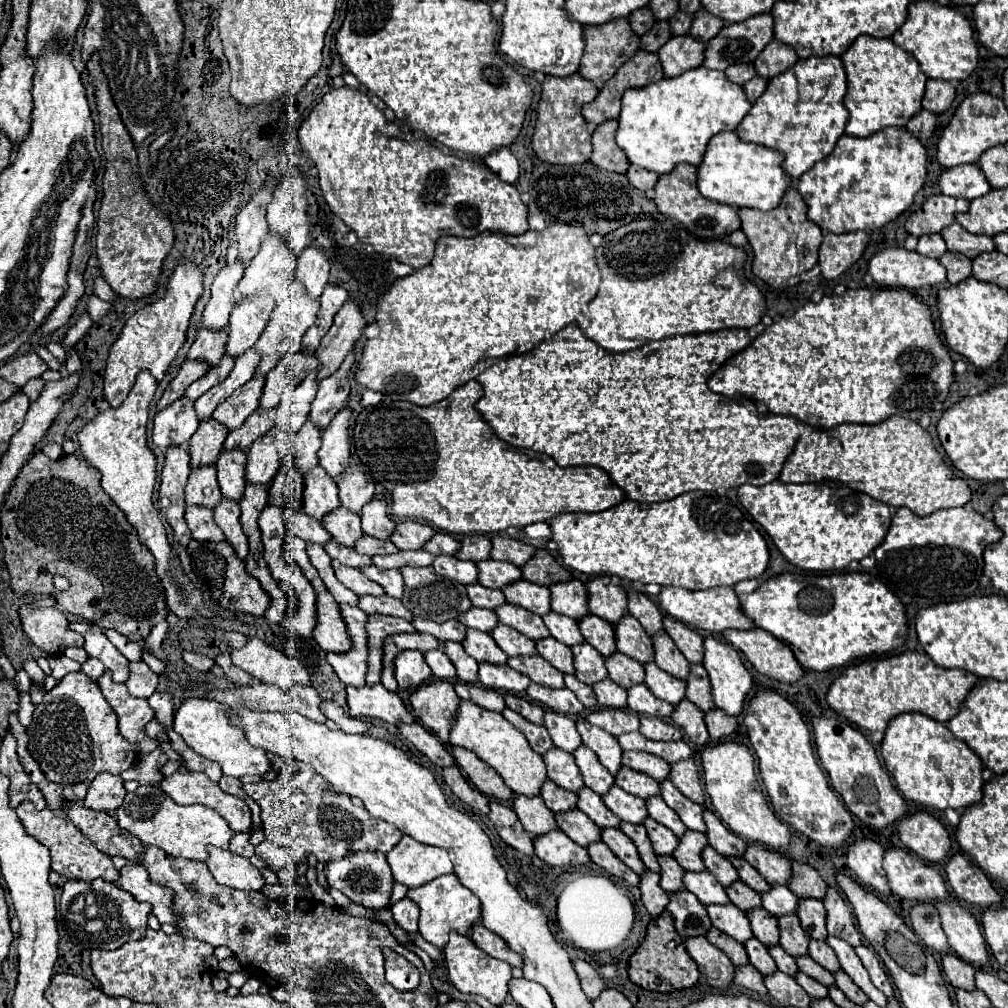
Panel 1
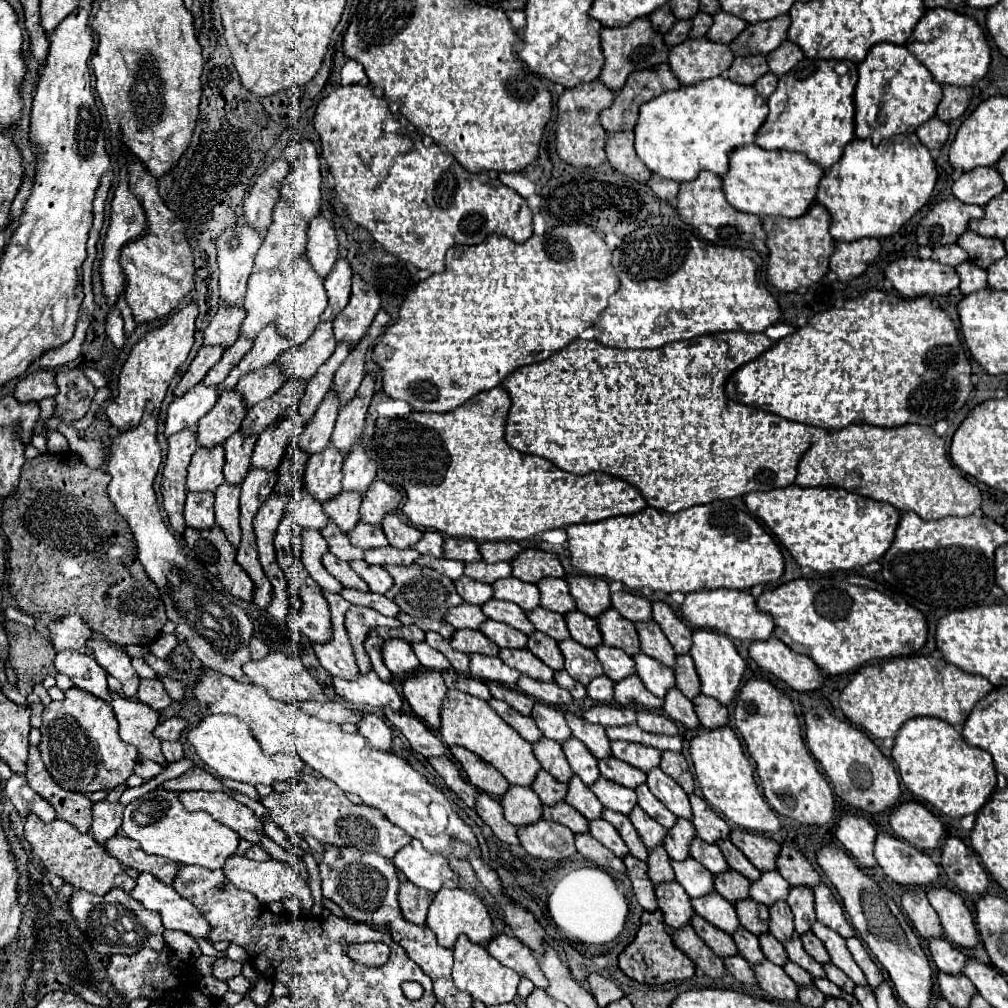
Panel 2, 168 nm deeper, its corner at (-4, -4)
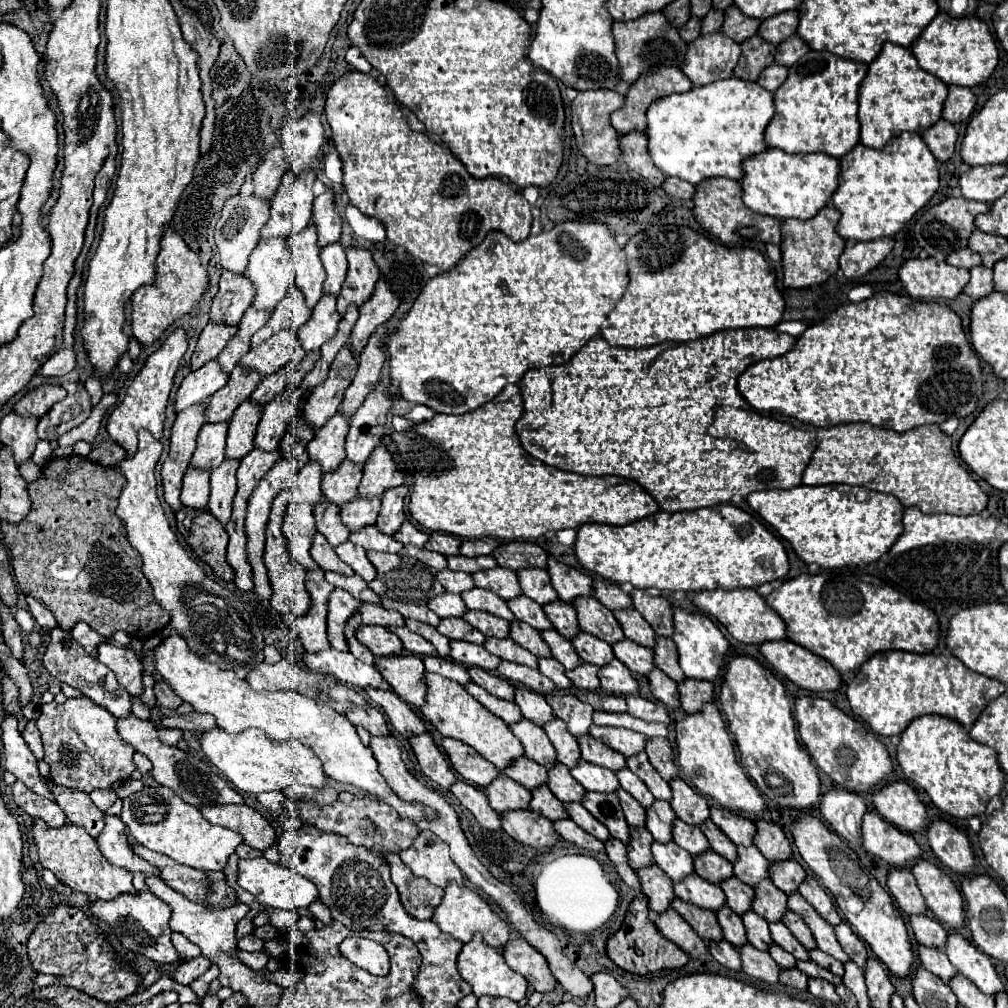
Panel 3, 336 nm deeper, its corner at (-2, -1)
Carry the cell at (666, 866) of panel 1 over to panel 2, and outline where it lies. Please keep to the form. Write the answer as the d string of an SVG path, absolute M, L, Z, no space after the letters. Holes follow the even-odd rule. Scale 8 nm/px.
M663 847L649 851L647 865L649 865L649 877L651 877L653 883L661 885L661 883L675 881L675 873L673 873L673 867L671 867L671 857L667 855L667 851Z

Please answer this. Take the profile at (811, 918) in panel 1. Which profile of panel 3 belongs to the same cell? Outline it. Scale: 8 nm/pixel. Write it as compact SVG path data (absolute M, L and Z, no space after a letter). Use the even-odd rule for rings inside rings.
M789 858L789 860L779 860L779 862L771 862L769 866L769 878L773 880L775 886L779 886L785 894L791 894L797 890L797 886L801 884L801 878L805 878L805 870L803 866Z

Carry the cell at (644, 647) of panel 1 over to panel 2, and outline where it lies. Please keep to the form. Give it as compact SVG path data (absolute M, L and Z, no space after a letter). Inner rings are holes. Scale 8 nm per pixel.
M609 609L603 615L599 615L597 623L603 633L605 645L617 647L631 657L635 653L641 653L641 641L635 631L635 623L625 619L617 609Z

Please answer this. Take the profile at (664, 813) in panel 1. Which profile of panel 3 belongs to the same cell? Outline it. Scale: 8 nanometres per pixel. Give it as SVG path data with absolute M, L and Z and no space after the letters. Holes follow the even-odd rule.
M629 768L617 770L615 776L617 776L621 788L627 790L643 808L649 808L649 806L655 802L655 798L653 798L653 794L649 792L649 788L647 788L647 786L629 770Z

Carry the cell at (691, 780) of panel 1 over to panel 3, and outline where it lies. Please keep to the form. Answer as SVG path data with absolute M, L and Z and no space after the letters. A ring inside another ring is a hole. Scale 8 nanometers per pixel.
M647 738L645 752L647 752L653 768L661 774L661 778L667 780L667 778L679 776L679 770L677 770L675 758L673 758L673 748L667 738Z

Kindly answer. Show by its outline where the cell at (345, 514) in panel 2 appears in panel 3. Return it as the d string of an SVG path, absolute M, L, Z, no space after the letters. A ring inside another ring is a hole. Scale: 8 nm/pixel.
M343 460L339 468L323 472L323 478L321 478L323 496L337 506L351 502L357 496L357 486L361 482L361 476L363 476L363 466Z

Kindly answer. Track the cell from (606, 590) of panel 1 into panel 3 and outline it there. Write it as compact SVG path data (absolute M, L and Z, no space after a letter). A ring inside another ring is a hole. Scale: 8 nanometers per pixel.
M549 556L547 560L547 572L551 578L551 584L559 596L559 600L571 602L577 596L591 596L591 576L579 572L573 566L567 566L559 560L555 560L553 556Z

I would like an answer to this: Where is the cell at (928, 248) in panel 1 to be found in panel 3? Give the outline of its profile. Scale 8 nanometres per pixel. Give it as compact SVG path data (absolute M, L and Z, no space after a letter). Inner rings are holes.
M965 248L965 250L961 250L961 252L953 252L953 254L947 258L947 262L953 264L953 266L959 266L959 268L967 268L967 270L983 264L983 262L981 262L981 256L977 256L977 254L975 254L973 250L969 250L969 248Z

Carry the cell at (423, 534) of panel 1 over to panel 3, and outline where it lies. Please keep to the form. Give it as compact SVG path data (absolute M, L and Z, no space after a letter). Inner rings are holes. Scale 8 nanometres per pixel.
M401 484L393 490L385 490L381 496L381 512L377 516L377 526L381 532L393 536L393 532L399 530L399 526L405 520L405 496L407 496L407 486Z

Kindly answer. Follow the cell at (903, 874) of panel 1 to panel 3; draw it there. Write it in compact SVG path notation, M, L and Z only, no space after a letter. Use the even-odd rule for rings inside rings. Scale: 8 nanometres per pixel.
M867 812L861 824L863 846L893 868L909 868L919 860L921 848L909 832L901 832L875 812Z

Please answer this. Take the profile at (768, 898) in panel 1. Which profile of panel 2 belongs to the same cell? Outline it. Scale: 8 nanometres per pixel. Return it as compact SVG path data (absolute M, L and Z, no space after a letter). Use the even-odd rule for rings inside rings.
M761 873L761 879L751 883L751 899L761 905L773 905L775 901L785 901L791 885L779 873Z

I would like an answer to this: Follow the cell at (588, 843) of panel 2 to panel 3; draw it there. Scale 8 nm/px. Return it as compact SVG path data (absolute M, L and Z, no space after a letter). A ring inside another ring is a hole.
M565 818L565 820L555 820L553 822L553 828L555 828L555 832L563 838L563 840L567 840L567 842L571 842L571 844L575 844L577 848L581 848L581 850L587 850L587 852L603 852L603 842L601 840L597 840L597 838L593 838L591 834L587 834L585 830L581 830L575 822L571 822L569 818Z

